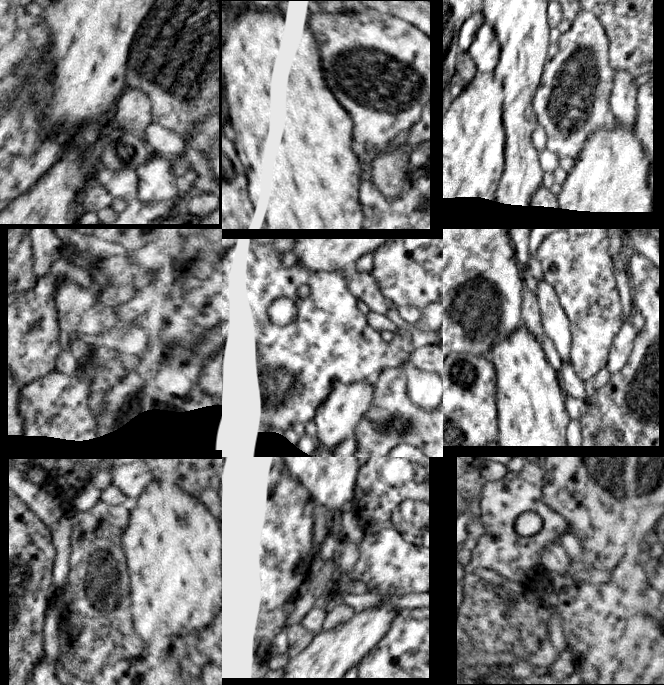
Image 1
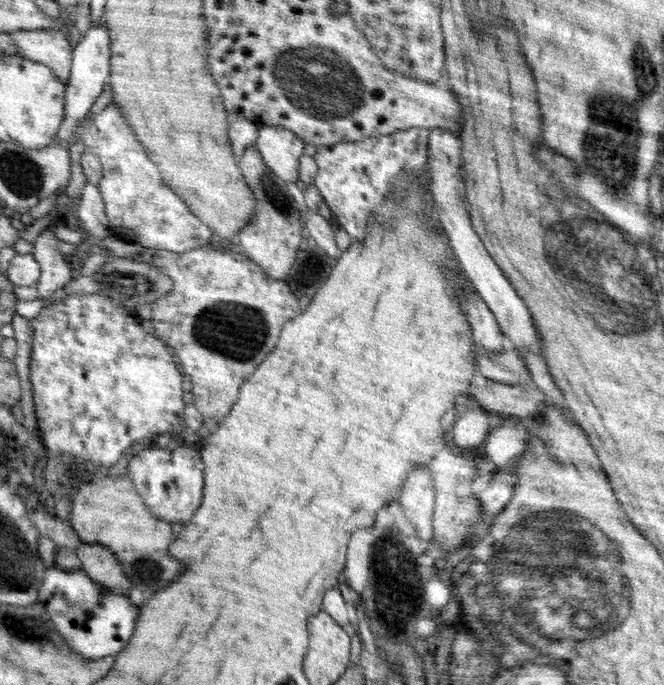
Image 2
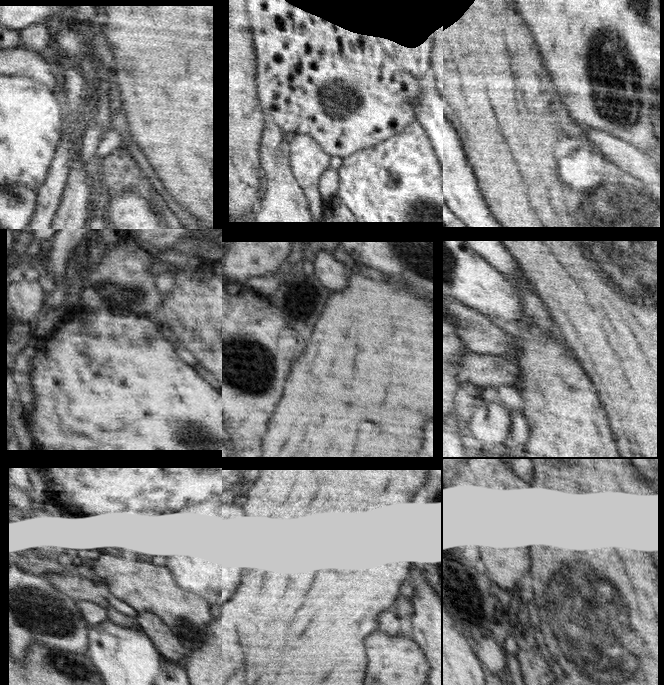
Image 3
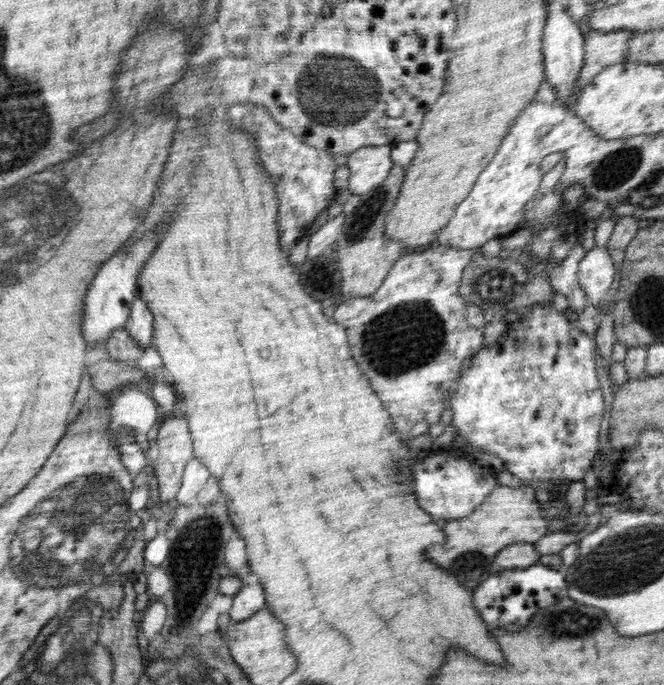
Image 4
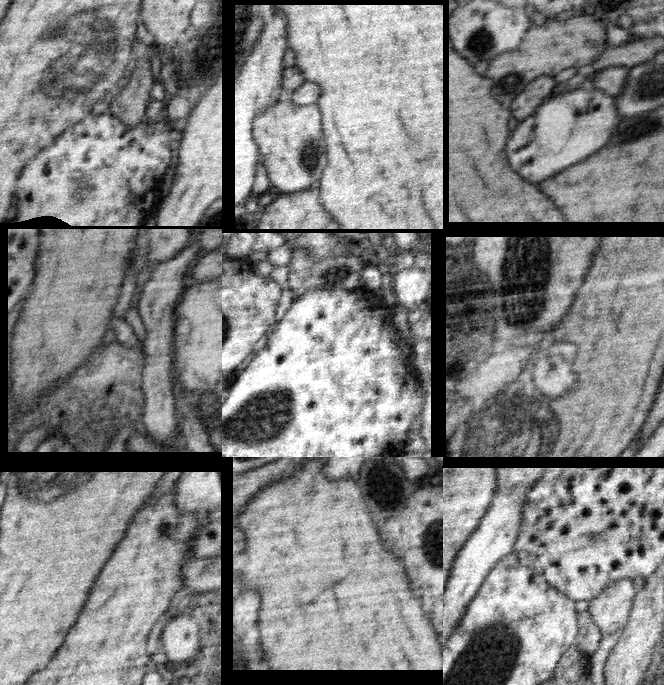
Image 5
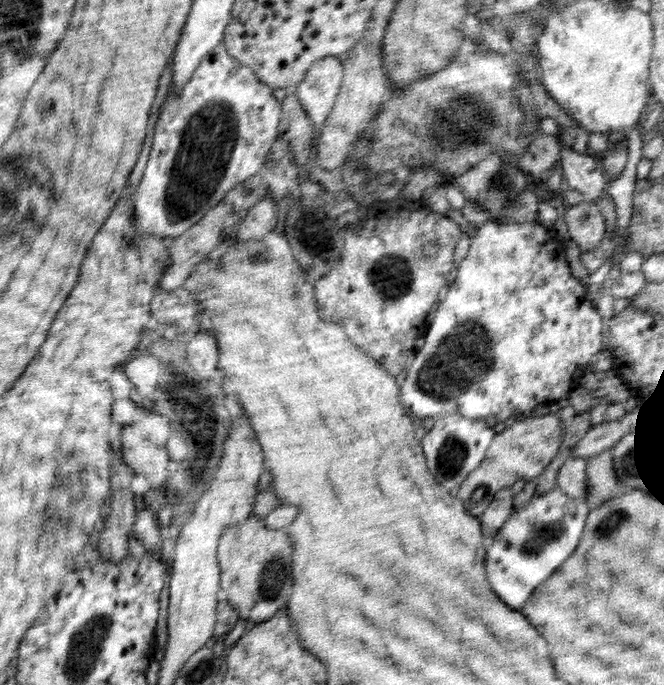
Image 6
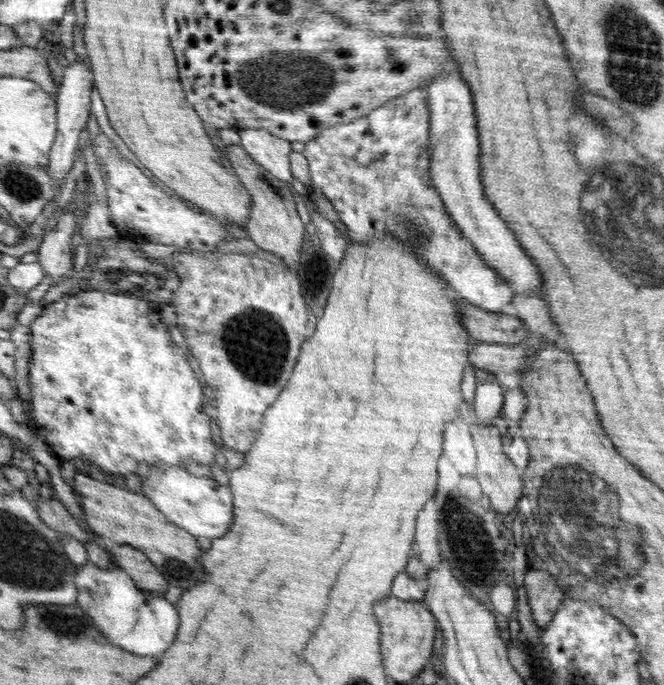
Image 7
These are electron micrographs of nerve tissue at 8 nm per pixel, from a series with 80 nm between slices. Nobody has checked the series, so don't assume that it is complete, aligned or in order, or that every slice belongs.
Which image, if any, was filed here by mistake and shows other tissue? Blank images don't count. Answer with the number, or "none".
1

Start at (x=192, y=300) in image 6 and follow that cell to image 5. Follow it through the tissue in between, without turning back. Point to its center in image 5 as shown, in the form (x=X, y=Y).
(x=209, y=574)

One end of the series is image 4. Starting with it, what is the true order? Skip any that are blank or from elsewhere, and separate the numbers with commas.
4, 2, 7, 3, 5, 6

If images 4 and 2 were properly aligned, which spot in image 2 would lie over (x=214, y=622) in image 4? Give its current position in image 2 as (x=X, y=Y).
(x=363, y=642)

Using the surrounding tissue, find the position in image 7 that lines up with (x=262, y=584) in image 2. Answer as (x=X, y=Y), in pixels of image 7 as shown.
(x=313, y=588)

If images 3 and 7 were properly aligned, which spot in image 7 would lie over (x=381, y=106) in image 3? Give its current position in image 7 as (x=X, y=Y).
(x=353, y=79)

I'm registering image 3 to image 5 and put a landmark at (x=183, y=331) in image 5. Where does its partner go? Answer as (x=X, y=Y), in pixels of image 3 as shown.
(x=49, y=136)

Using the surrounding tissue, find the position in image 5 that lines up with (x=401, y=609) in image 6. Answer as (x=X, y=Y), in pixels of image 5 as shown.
(x=433, y=193)

